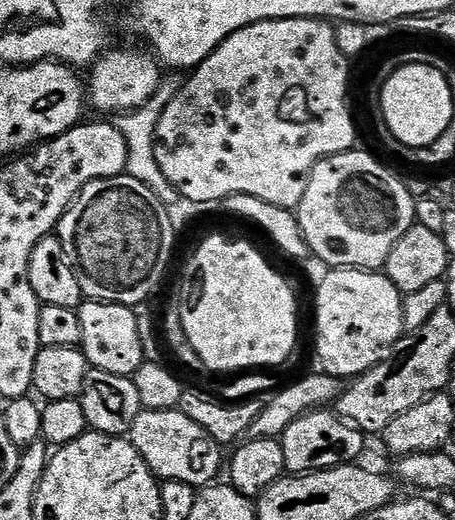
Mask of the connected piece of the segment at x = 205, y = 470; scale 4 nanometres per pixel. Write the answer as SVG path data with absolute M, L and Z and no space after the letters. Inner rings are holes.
M181 409L172 411L148 411L143 410L136 417L128 436L134 448L144 457L144 461L150 466L159 480L184 481L184 485L192 485L203 488L213 484L219 478L218 470L223 470L223 448L210 434L192 417L188 417Z

